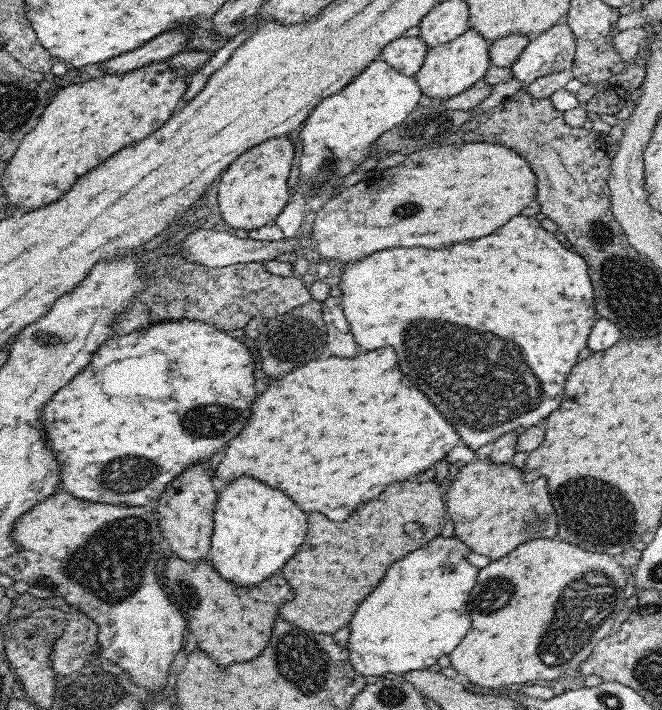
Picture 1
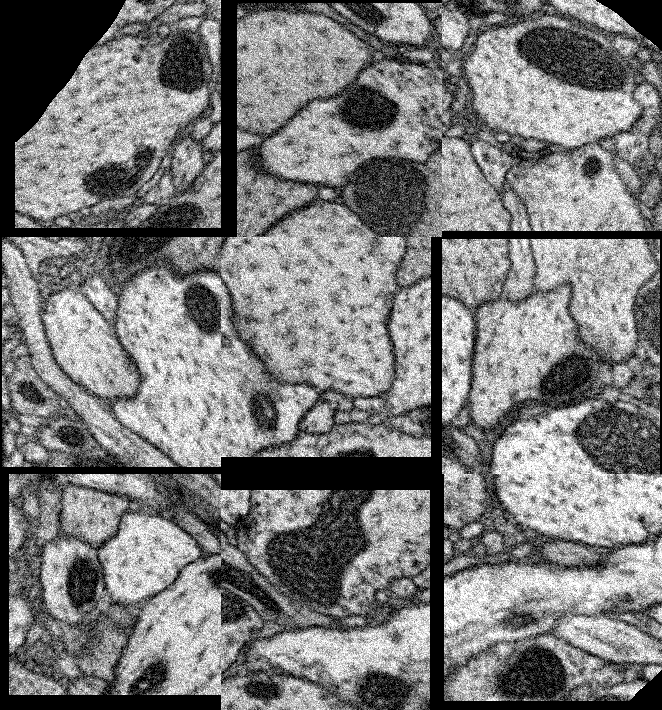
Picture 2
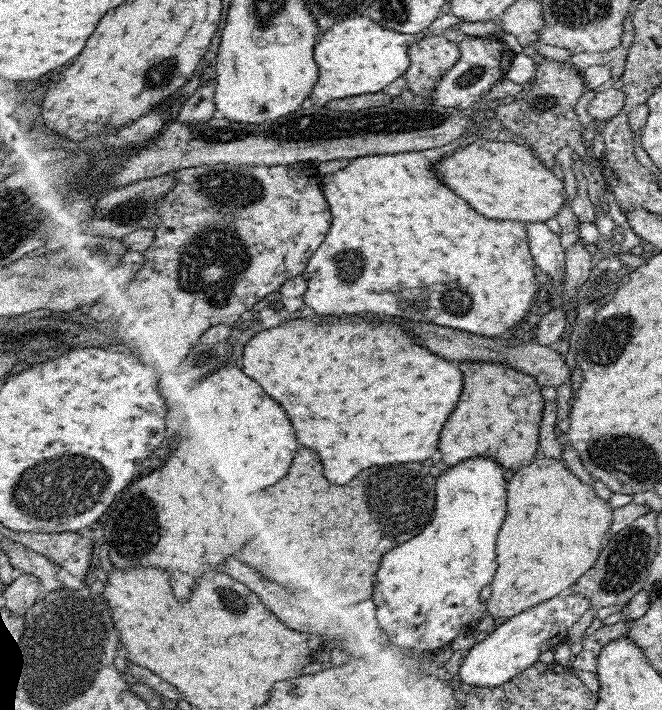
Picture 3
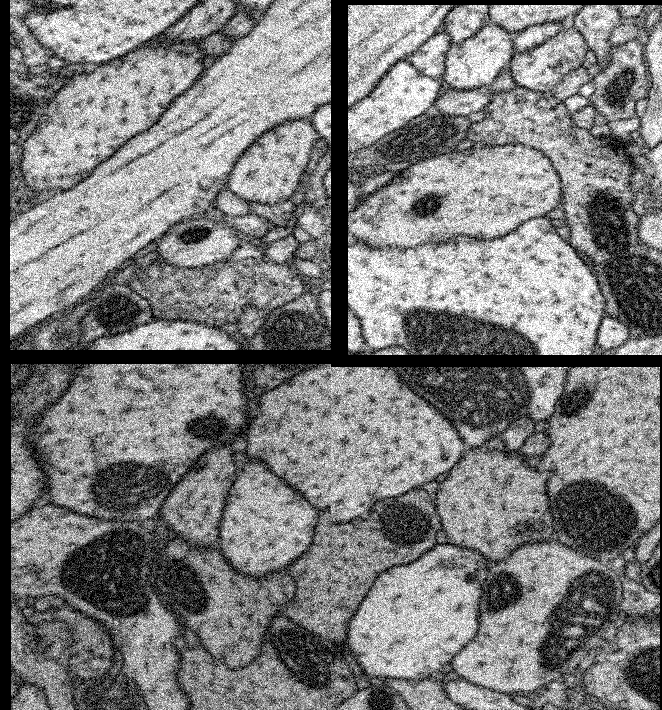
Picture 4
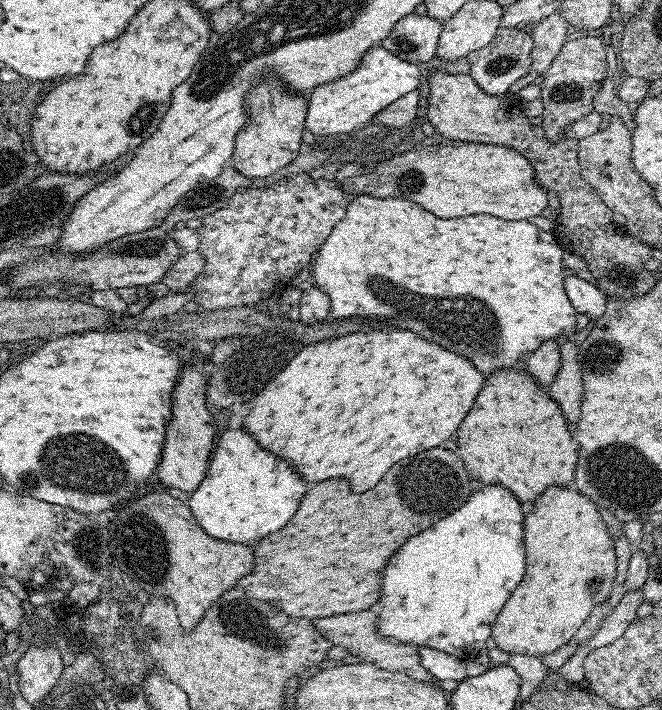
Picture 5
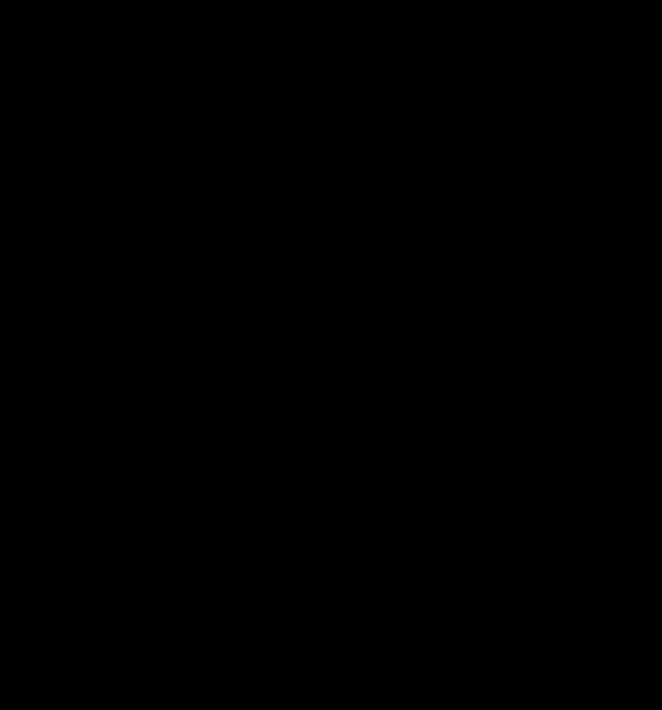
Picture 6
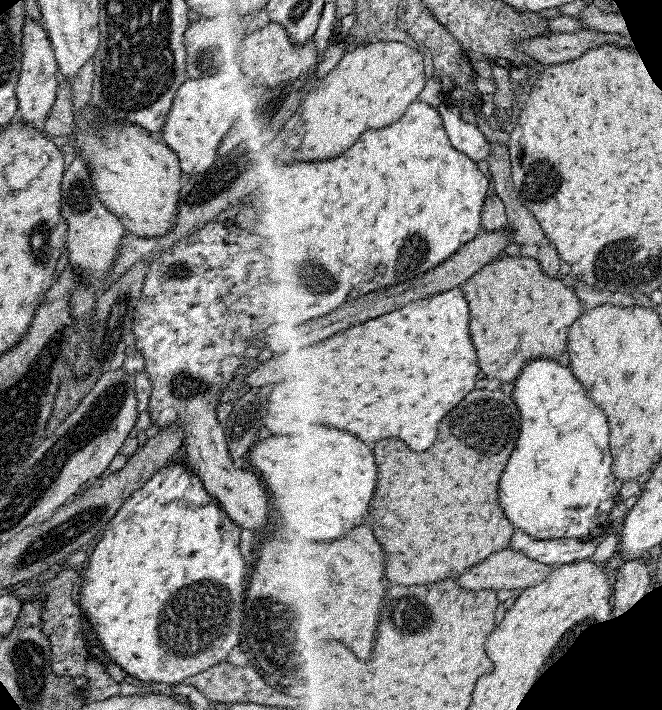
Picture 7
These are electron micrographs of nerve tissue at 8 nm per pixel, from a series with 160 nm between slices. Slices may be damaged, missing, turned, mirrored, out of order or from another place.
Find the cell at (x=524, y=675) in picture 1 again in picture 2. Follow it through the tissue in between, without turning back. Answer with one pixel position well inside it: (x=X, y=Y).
(x=269, y=61)

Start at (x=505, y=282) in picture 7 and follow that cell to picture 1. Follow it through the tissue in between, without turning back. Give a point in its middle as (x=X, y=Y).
(x=493, y=510)

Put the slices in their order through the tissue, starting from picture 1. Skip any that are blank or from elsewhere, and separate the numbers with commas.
1, 4, 5, 7, 3, 2

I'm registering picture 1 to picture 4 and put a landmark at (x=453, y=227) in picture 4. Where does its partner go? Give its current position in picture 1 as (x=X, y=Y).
(x=437, y=222)

